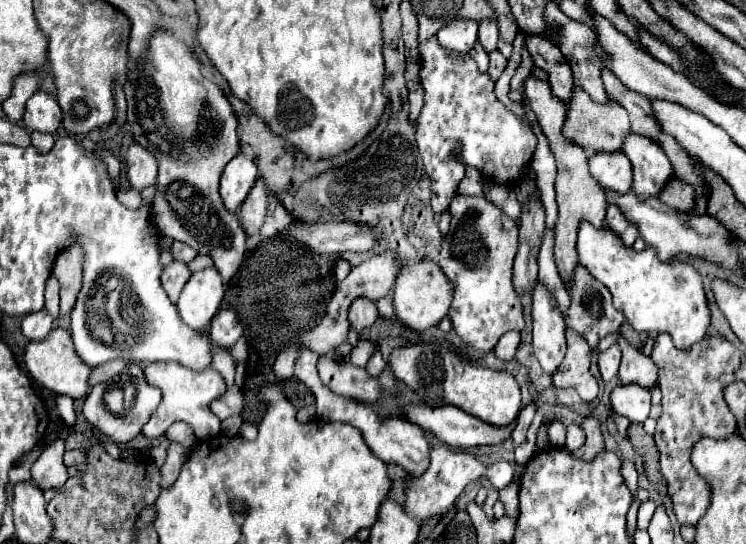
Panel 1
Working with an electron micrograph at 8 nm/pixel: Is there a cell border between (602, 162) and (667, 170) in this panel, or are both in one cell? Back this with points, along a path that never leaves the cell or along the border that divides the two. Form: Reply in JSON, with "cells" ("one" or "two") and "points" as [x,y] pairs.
{"cells":"two","points":[[622,150],[625,152],[625,155],[627,155],[632,165],[632,190]]}

